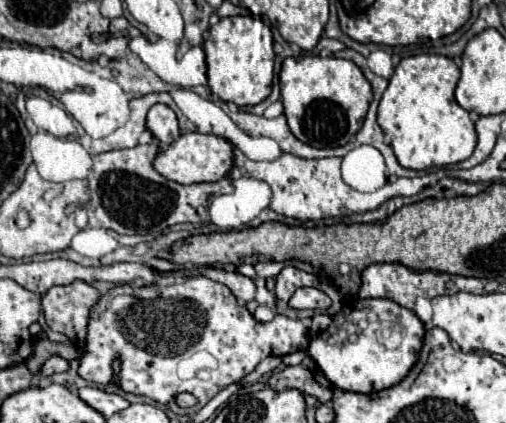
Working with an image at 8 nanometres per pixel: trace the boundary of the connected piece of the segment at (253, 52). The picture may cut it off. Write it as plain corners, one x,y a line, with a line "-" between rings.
250,16
220,18
220,22
210,28
202,48
206,54
206,76
212,94
224,102
234,102
236,106
252,106
268,98
274,78
274,50
272,32
262,20

